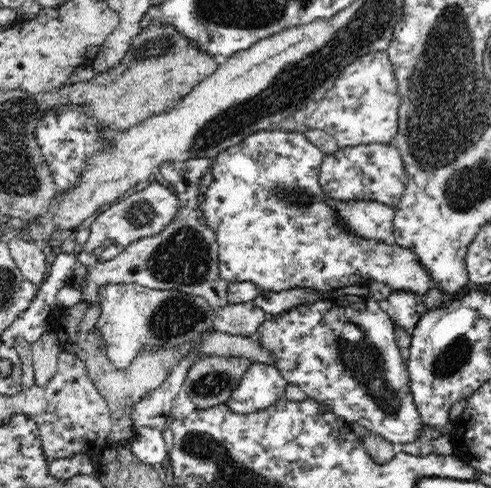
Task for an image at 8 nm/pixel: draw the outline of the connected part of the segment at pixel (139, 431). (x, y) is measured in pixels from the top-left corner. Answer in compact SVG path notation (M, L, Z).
M137 426L134 428L135 434L129 444L132 453L149 465L166 463L169 453L166 450L168 441L164 438L164 432L158 428Z

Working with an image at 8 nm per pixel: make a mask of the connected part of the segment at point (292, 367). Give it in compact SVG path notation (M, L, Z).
M338 295L334 299L323 299L316 303L302 304L287 309L277 315L267 317L263 324L257 329L256 336L258 336L258 344L262 345L262 348L266 349L266 352L270 352L271 356L274 356L275 366L278 367L284 379L286 379L288 383L294 384L296 387L302 389L309 398L326 404L332 410L333 414L336 414L336 416L346 420L350 424L360 424L373 434L380 435L394 444L408 444L408 442L414 442L416 438L420 437L420 432L424 424L422 423L419 411L411 395L407 361L404 360L404 357L400 353L400 348L396 343L394 326L395 322L387 312L384 312L384 310L380 308L379 302L374 301L370 296Z

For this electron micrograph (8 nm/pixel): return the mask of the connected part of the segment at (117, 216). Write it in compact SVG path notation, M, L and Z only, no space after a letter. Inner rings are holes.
M154 181L145 189L133 193L128 198L120 199L108 209L102 210L94 218L90 226L90 235L82 248L86 252L93 252L95 248L104 248L104 242L109 239L116 241L116 244L128 246L146 237L158 235L164 228L174 220L178 212L179 202L177 196L169 189Z

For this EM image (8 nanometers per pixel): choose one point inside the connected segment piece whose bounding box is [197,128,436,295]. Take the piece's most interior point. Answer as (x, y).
(275, 227)

